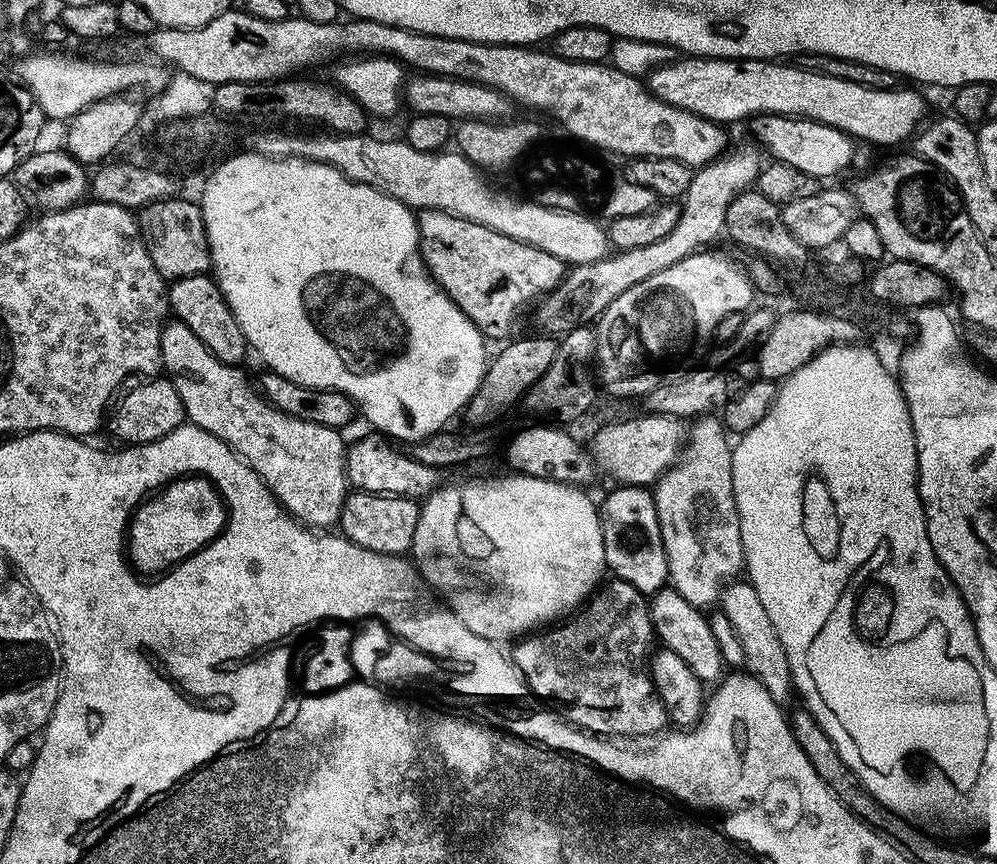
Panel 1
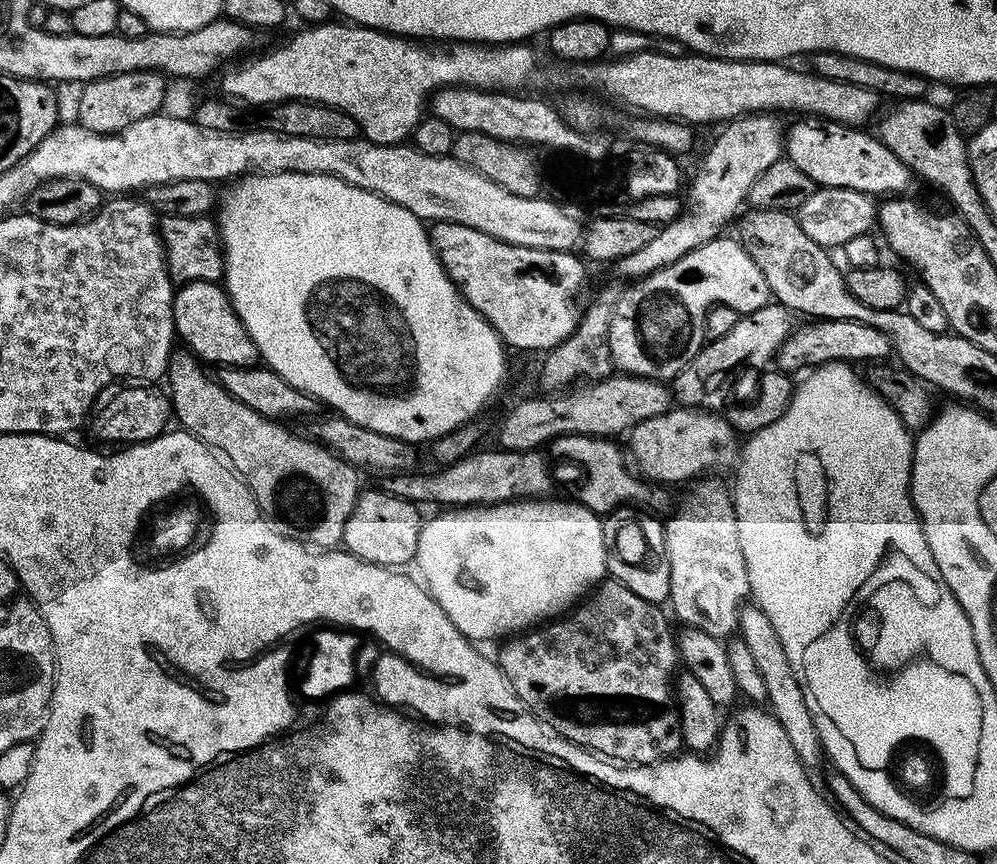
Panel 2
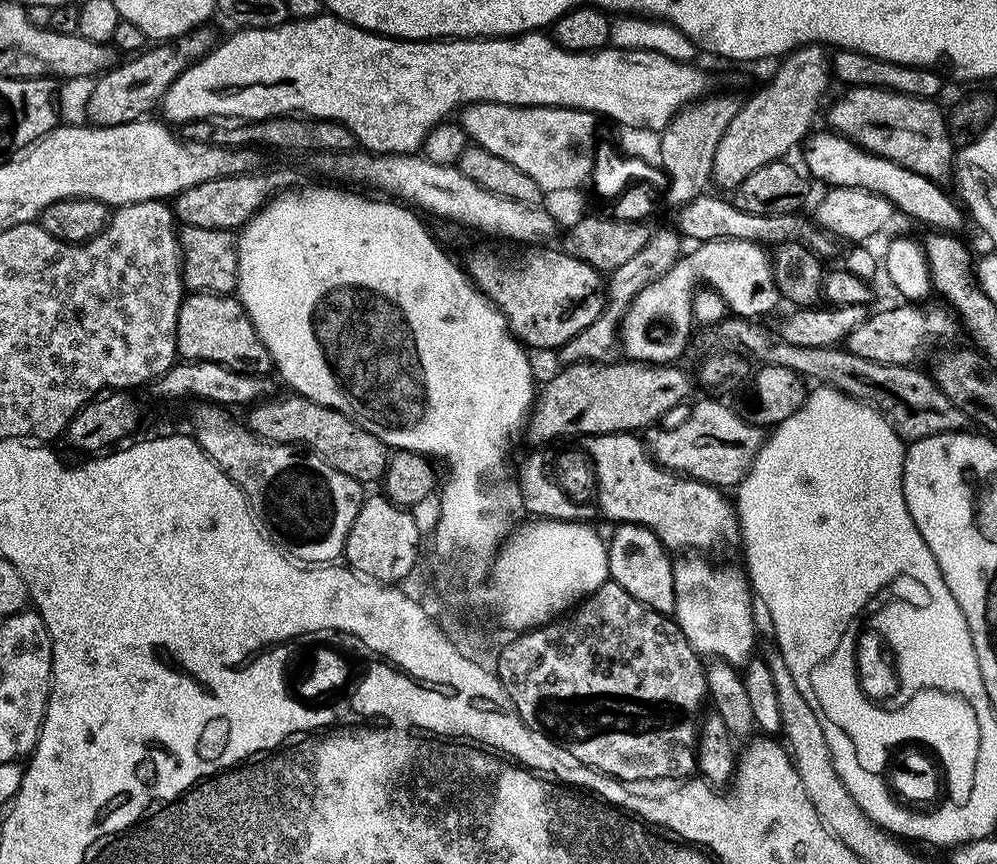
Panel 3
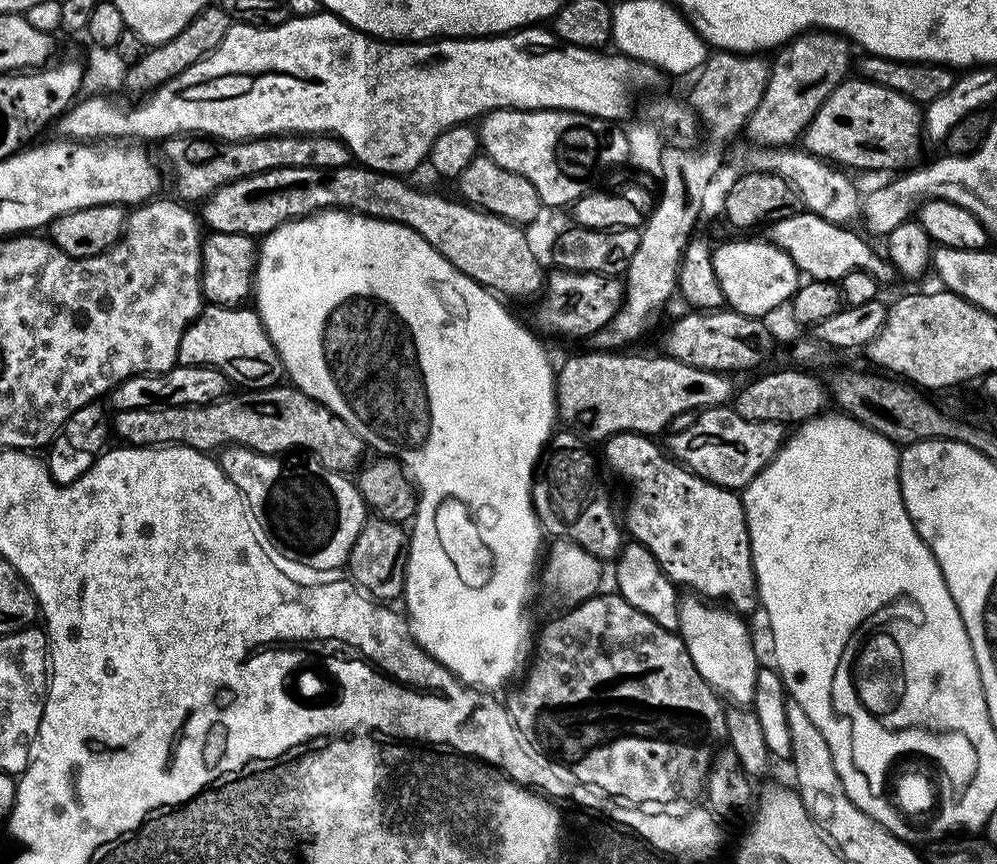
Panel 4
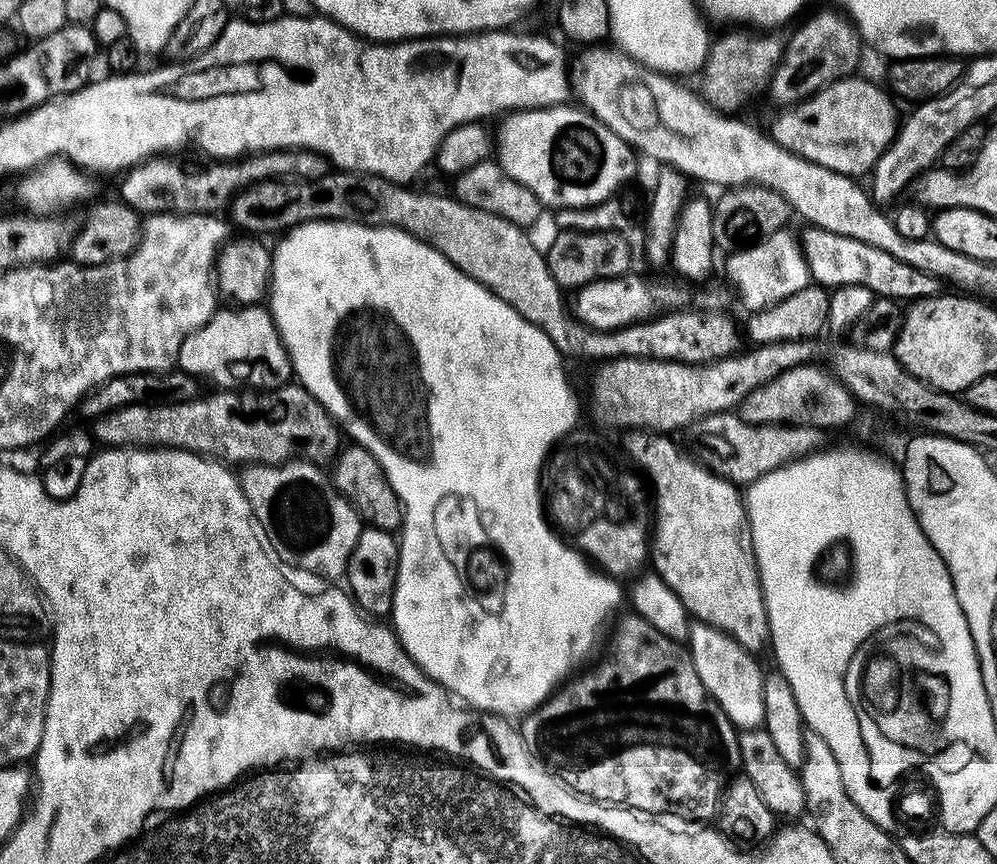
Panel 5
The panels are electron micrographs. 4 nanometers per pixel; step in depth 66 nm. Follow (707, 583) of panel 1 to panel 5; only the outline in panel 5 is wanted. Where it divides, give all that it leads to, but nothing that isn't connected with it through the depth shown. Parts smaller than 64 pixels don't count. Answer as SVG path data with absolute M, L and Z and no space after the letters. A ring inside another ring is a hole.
M693 623L688 630L686 647L692 653L694 670L702 678L702 686L718 702L720 709L737 729L759 728L764 722L763 682L765 673L756 665L757 657L745 650L734 638L709 624Z

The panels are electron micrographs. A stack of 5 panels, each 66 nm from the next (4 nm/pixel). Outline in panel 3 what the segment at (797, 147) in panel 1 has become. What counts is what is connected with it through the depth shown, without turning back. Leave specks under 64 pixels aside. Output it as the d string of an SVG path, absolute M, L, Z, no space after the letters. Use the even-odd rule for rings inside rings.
M813 131L802 148L805 164L803 167L813 181L821 180L822 183L828 184L824 186L832 188L865 188L877 192L879 196L885 196L891 201L899 211L901 208L906 215L929 224L932 230L939 230L944 234L956 234L961 231L959 228L963 226L964 220L966 221L965 209L955 199L952 201L940 189L941 185L937 181L927 180L925 176L919 176L909 168L890 162L885 156L859 148L856 143L847 140L838 132L823 131Z

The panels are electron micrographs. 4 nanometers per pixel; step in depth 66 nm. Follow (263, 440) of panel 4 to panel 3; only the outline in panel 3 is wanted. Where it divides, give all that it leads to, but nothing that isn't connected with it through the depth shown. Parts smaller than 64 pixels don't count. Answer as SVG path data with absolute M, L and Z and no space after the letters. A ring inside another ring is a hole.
M287 394L277 400L265 398L247 409L246 423L255 436L275 444L291 444L318 455L334 470L342 470L350 478L359 480L361 485L369 486L383 481L388 468L390 449L370 430L358 426L346 414L333 408L322 406L313 400L307 400L299 394Z

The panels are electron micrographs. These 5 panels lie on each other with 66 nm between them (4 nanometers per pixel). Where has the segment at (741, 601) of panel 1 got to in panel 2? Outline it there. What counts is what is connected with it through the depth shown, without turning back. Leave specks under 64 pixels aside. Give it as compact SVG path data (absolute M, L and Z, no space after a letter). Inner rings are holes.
M745 606L740 610L738 637L750 650L758 672L762 674L763 685L766 686L766 704L772 716L786 730L786 738L790 738L790 746L794 746L794 754L804 764L805 768L815 770L822 761L820 735L818 726L810 714L810 704L798 678L794 674L794 666L790 666L790 658L786 658L786 650L782 646L774 626L770 626L770 618L761 608Z

